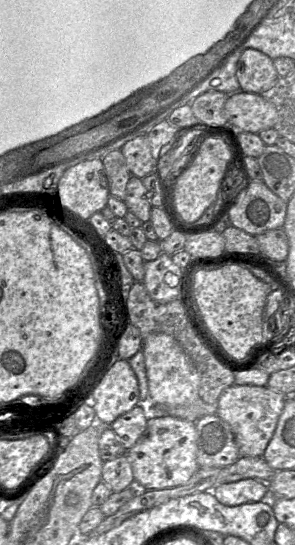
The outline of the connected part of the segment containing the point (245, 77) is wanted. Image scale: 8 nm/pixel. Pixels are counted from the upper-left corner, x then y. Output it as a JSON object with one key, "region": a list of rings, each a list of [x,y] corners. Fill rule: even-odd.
{"region":[[[247,49],[237,63],[236,77],[240,90],[262,94],[279,78],[274,60],[256,49]]]}

